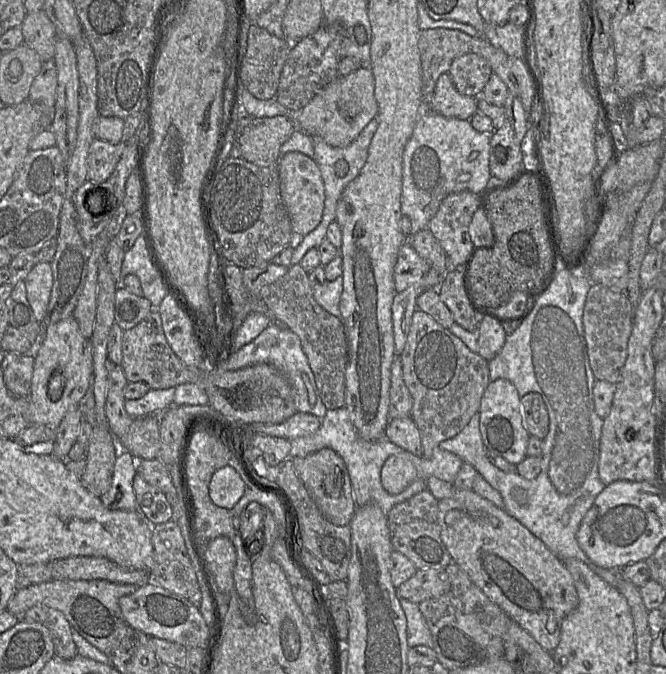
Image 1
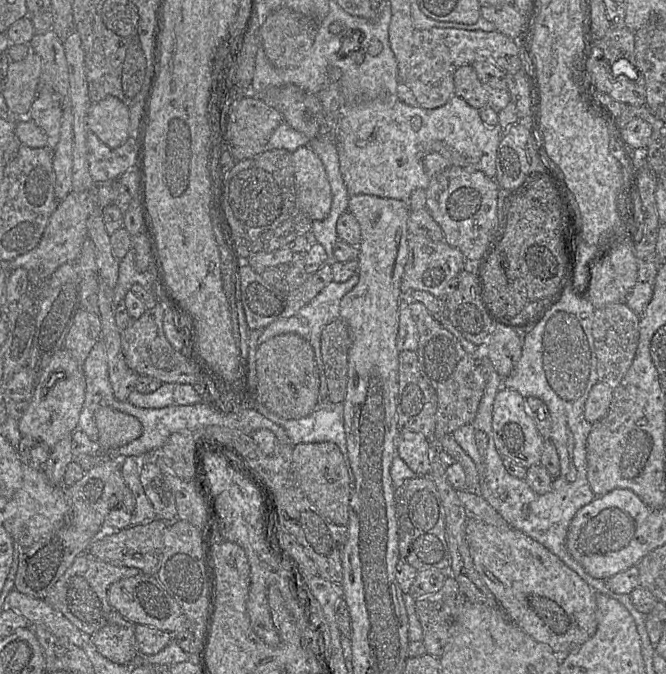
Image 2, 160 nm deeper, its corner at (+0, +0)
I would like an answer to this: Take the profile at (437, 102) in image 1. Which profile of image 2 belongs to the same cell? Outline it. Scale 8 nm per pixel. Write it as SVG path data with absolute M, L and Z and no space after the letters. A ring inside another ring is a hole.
M471 65L462 66L455 71L454 95L479 111L489 106L490 90L480 82Z

